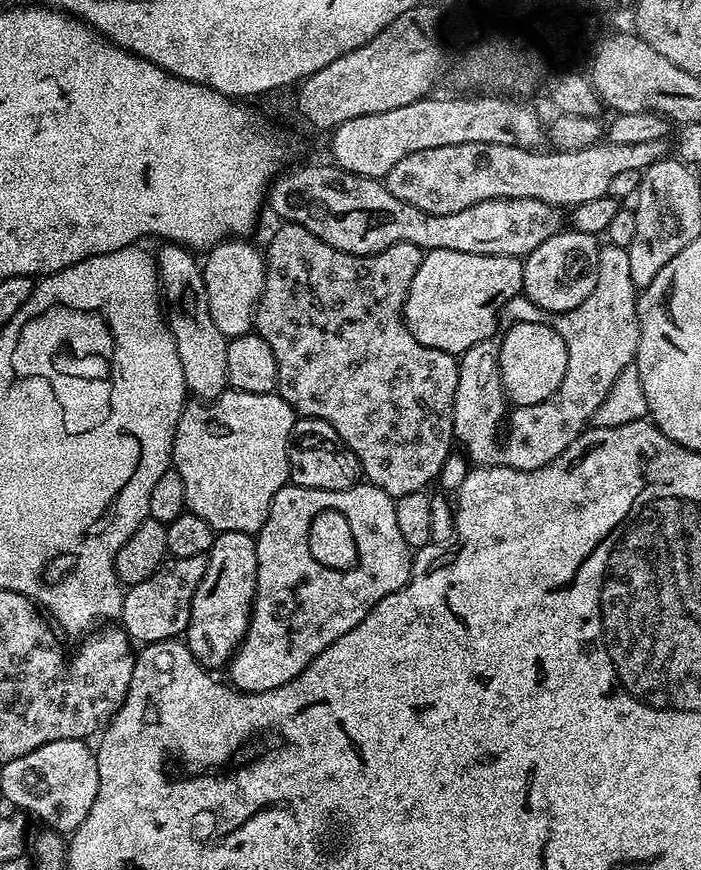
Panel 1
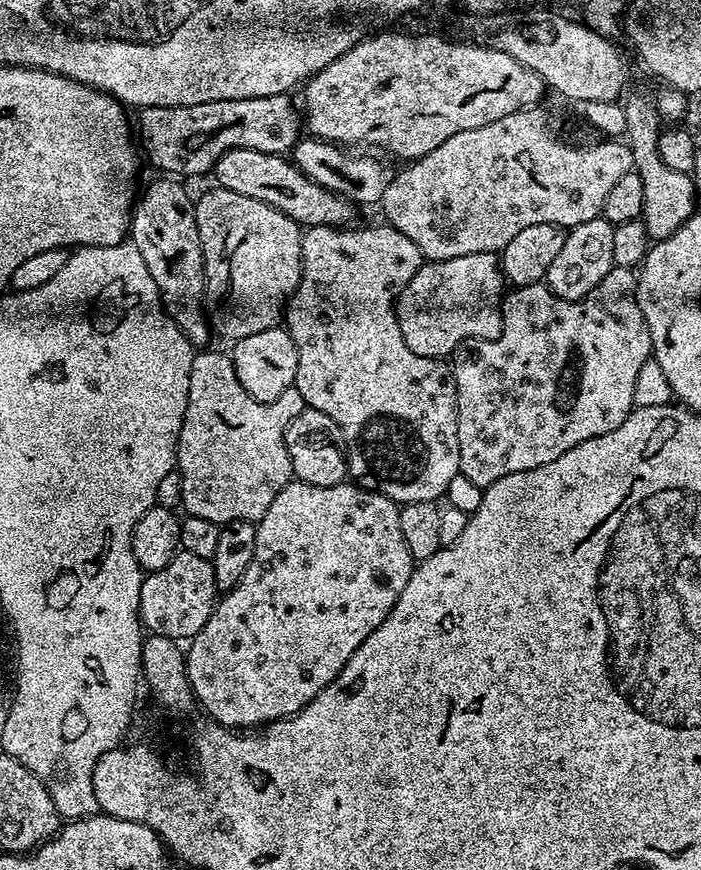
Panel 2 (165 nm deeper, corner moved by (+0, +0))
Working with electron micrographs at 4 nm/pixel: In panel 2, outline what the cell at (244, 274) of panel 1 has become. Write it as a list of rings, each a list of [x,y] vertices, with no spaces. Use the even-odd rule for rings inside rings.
[[[212,186],[209,192],[202,193],[200,200],[198,196],[195,205],[200,249],[204,255],[206,319],[211,331],[225,336],[228,342],[235,342],[277,327],[300,281],[301,225],[282,214],[282,210],[274,210],[274,206],[258,202],[258,198],[246,198],[246,194],[234,194],[234,190],[219,186]]]

